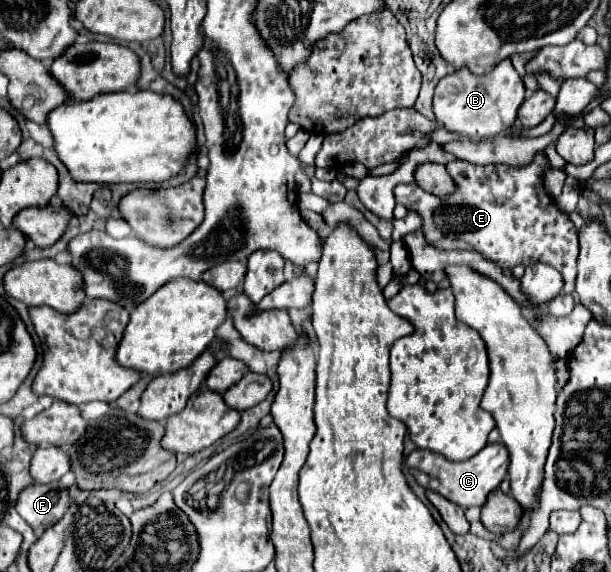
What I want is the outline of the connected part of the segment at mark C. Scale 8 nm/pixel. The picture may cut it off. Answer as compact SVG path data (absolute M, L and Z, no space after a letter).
M487 443L475 457L467 461L447 461L441 455L435 455L431 451L417 449L405 459L405 467L411 469L415 479L431 491L437 491L445 499L461 505L461 507L483 507L487 495L501 485L501 481L507 477L509 469L509 451L503 443Z

